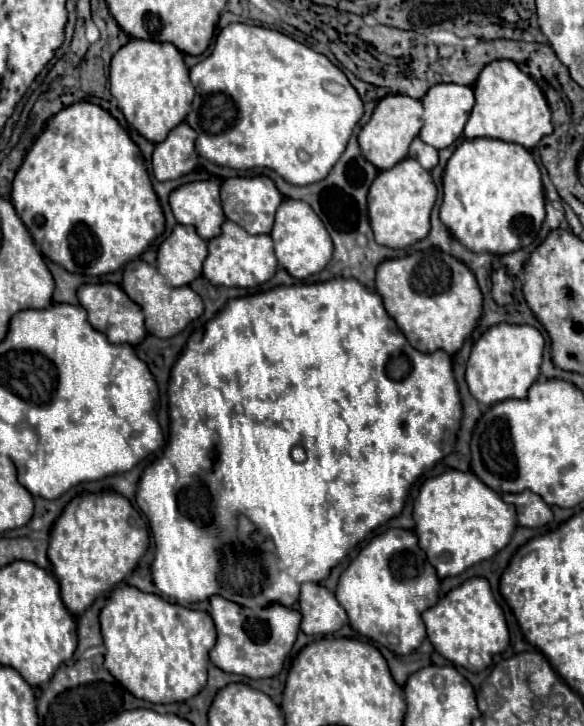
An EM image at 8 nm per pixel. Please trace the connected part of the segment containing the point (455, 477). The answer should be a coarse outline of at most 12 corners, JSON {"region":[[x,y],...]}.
{"region":[[472,472],[422,484],[414,522],[438,578],[500,552],[516,510]]}

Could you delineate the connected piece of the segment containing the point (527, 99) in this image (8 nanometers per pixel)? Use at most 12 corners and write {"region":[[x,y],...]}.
{"region":[[512,60],[486,64],[466,138],[530,150],[552,134],[542,90]]}

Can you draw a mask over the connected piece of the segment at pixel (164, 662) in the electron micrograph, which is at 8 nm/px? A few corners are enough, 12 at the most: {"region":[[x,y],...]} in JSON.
{"region":[[120,586],[104,668],[136,698],[206,686],[208,612]]}

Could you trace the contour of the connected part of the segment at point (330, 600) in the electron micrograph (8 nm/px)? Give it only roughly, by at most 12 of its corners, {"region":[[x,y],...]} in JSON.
{"region":[[320,584],[300,588],[300,630],[334,634],[346,610]]}

